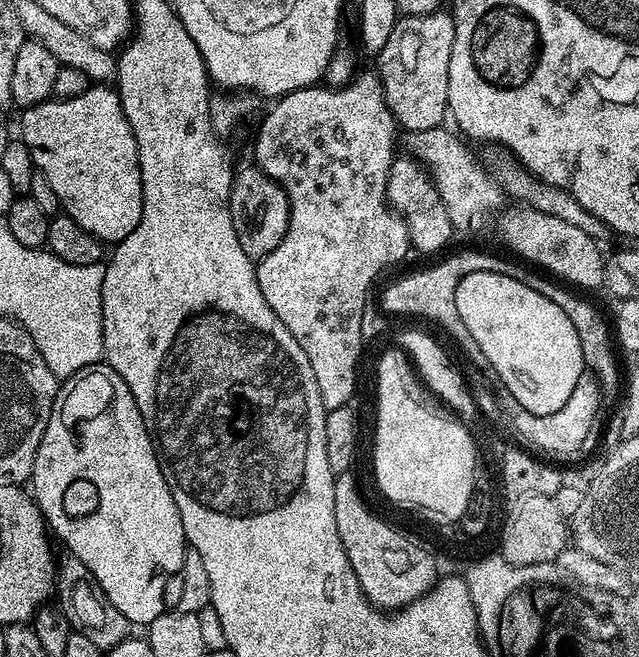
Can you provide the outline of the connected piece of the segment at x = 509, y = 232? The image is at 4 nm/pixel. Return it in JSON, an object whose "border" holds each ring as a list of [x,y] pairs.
{"border":[[[508,206],[503,209],[504,221],[500,224],[500,236],[521,256],[516,255],[521,261],[529,260],[537,264],[532,266],[545,268],[544,272],[551,274],[557,281],[567,282],[577,289],[599,289],[603,285],[606,256],[600,253],[601,245],[590,238],[590,234],[578,230],[578,226],[570,222],[562,222],[562,218],[554,218],[554,214],[542,214],[527,206],[512,207],[516,208]]]}

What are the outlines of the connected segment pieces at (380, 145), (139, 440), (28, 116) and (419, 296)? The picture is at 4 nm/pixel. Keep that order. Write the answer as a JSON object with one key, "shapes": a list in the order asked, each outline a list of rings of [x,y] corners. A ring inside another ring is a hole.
{"shapes":[[[[375,71],[362,72],[347,84],[299,88],[279,97],[256,132],[255,167],[274,178],[288,196],[288,229],[275,250],[256,264],[258,286],[270,310],[278,314],[282,326],[306,350],[328,410],[353,403],[356,367],[360,351],[366,347],[363,314],[369,307],[368,291],[376,275],[410,253],[406,222],[393,212],[386,195],[388,175],[398,152],[398,125],[384,101],[379,75]]],[[[107,363],[92,364],[88,368],[78,370],[59,385],[56,401],[50,414],[50,422],[46,426],[46,434],[42,434],[42,442],[38,446],[38,454],[34,458],[30,477],[31,484],[30,495],[36,505],[40,507],[40,513],[44,515],[44,522],[48,525],[51,535],[57,541],[60,539],[68,547],[65,549],[71,555],[79,558],[86,566],[86,570],[90,570],[90,574],[94,574],[95,587],[99,589],[105,600],[118,606],[118,610],[122,610],[122,614],[126,614],[129,625],[150,625],[154,622],[154,618],[158,618],[165,612],[164,591],[168,588],[168,580],[164,576],[175,577],[179,573],[186,547],[182,518],[178,514],[174,494],[170,494],[170,486],[160,469],[160,458],[156,454],[156,445],[152,442],[152,435],[146,430],[146,422],[134,402],[134,394],[130,394],[126,382],[113,368],[108,367]]],[[[88,86],[85,92],[69,100],[53,98],[32,108],[23,109],[20,115],[19,139],[30,150],[37,172],[50,182],[63,215],[74,218],[82,230],[94,234],[101,242],[115,246],[138,226],[142,218],[142,174],[138,162],[138,146],[130,130],[130,122],[122,110],[120,93],[112,86]]],[[[464,250],[430,268],[424,268],[410,274],[406,274],[392,281],[382,294],[380,300],[381,309],[392,316],[418,316],[428,320],[434,320],[442,326],[453,338],[453,343],[459,348],[463,344],[474,344],[474,336],[470,334],[466,324],[458,315],[458,306],[455,295],[458,283],[468,274],[496,273],[514,277],[519,273],[517,261],[510,262],[498,256],[476,250]],[[518,265],[518,266],[517,266]]]]}

